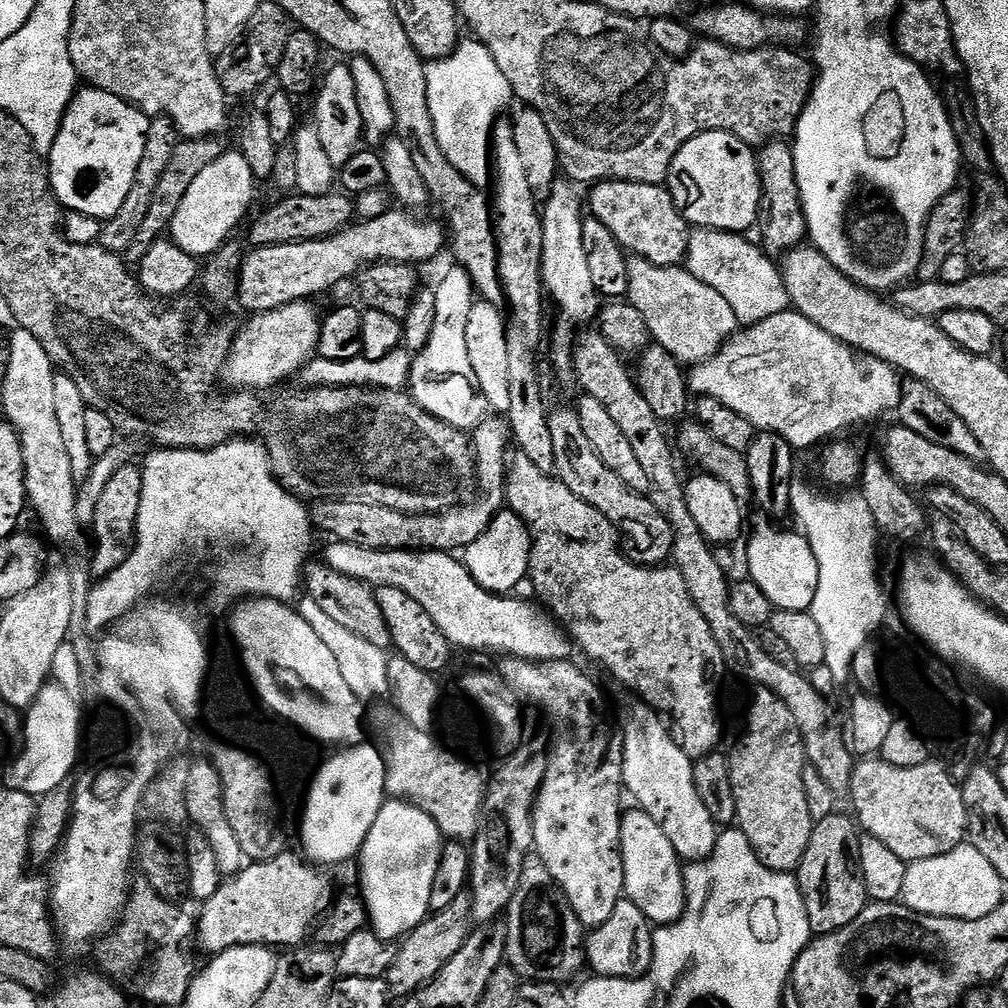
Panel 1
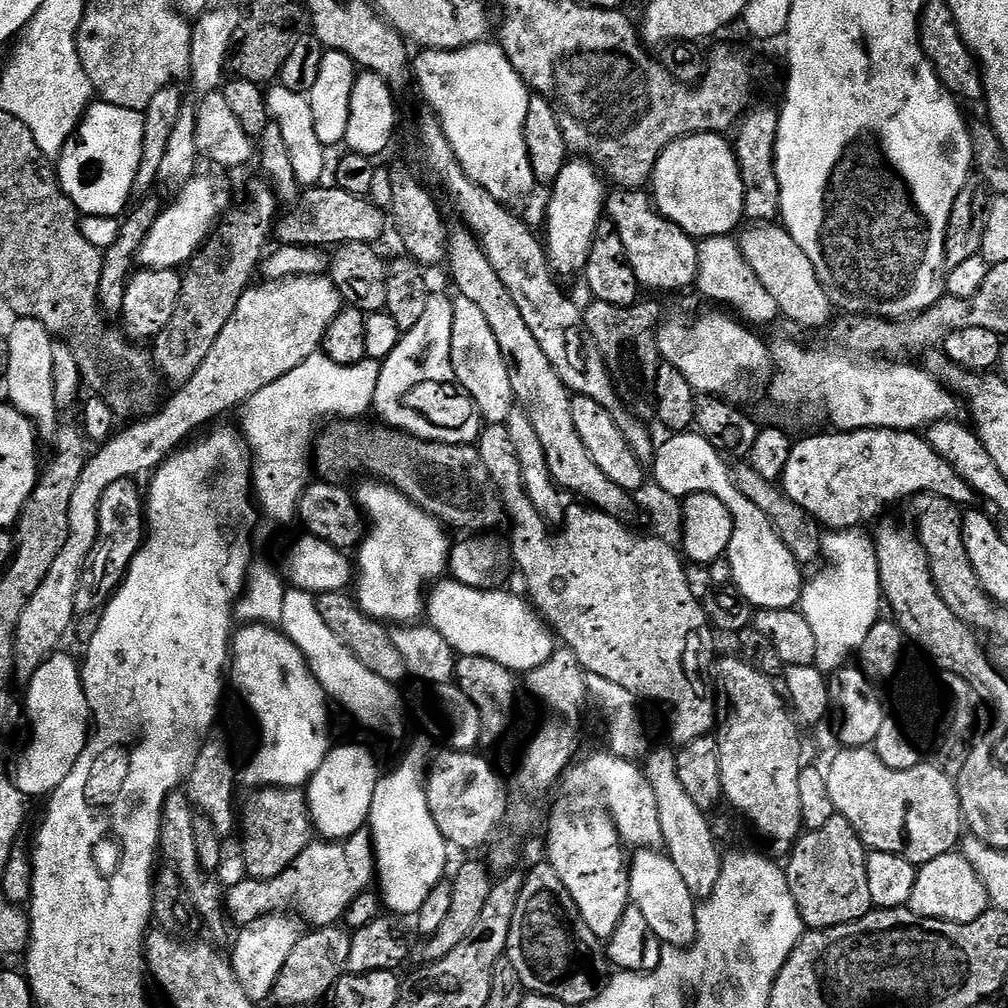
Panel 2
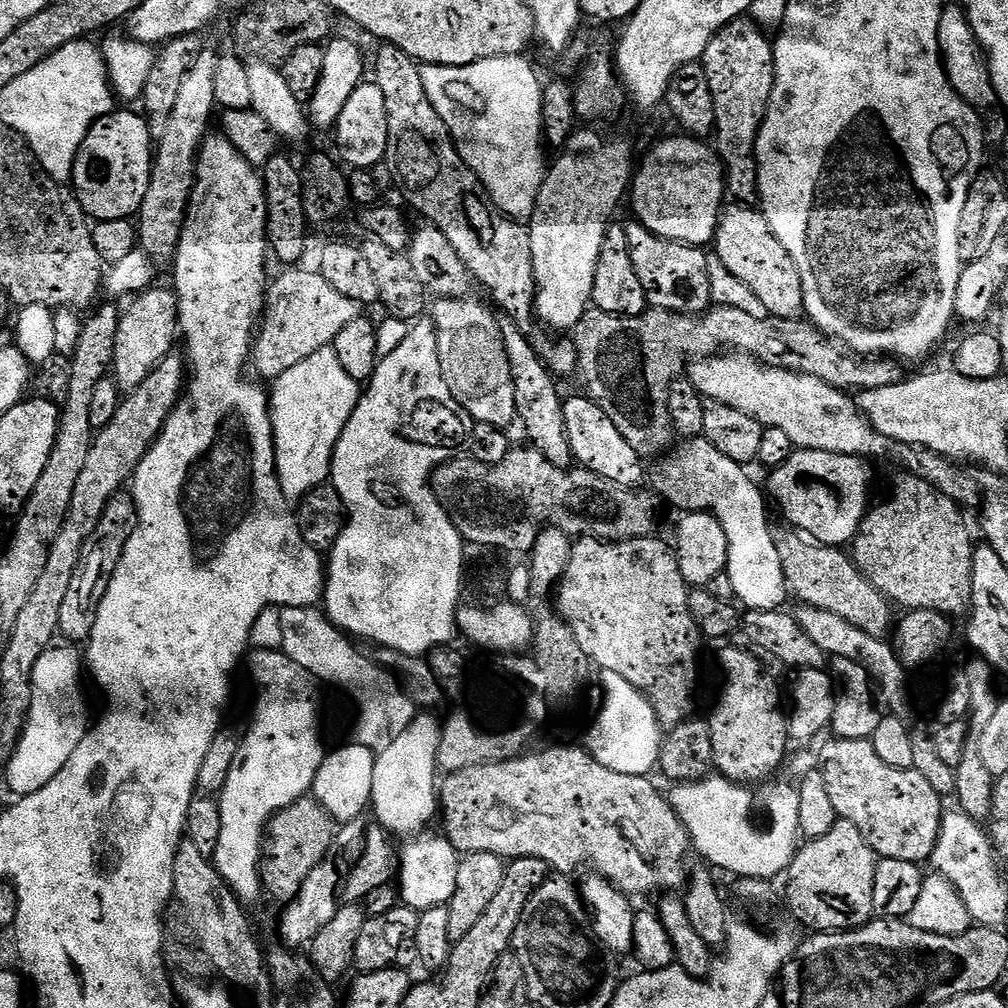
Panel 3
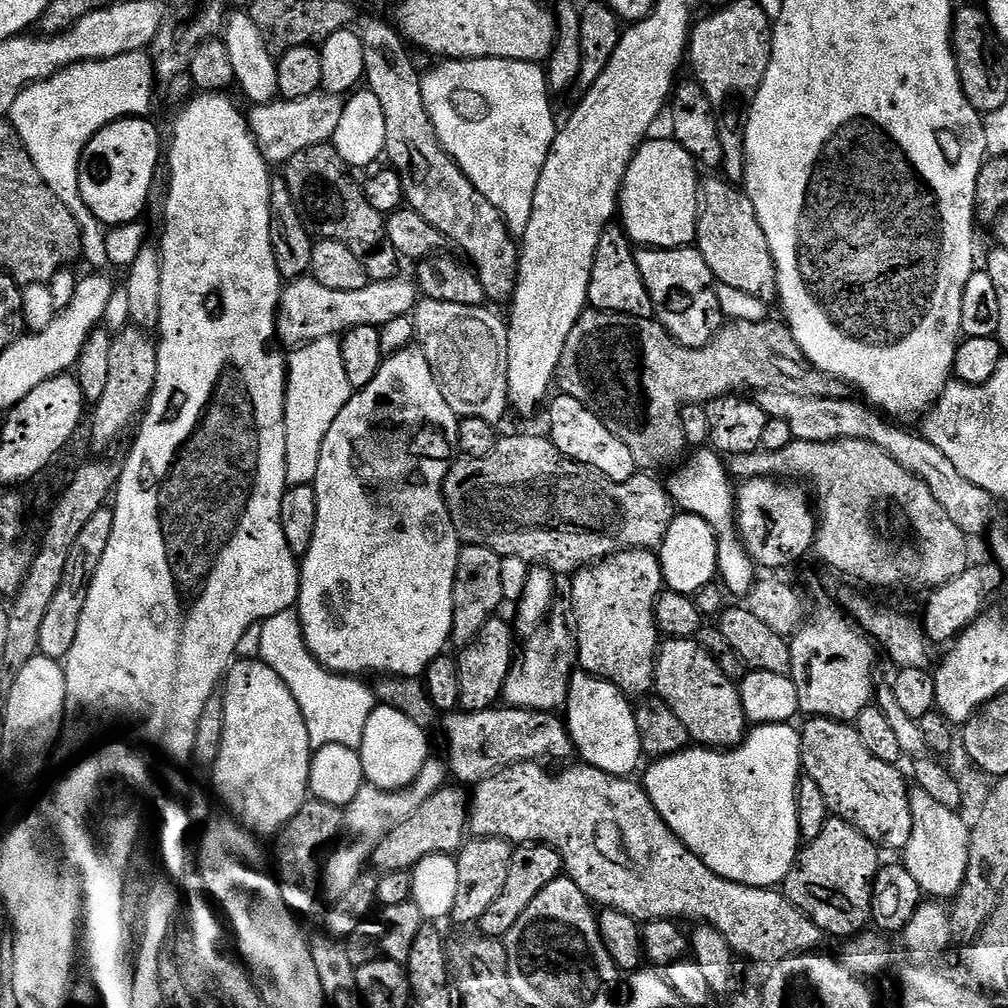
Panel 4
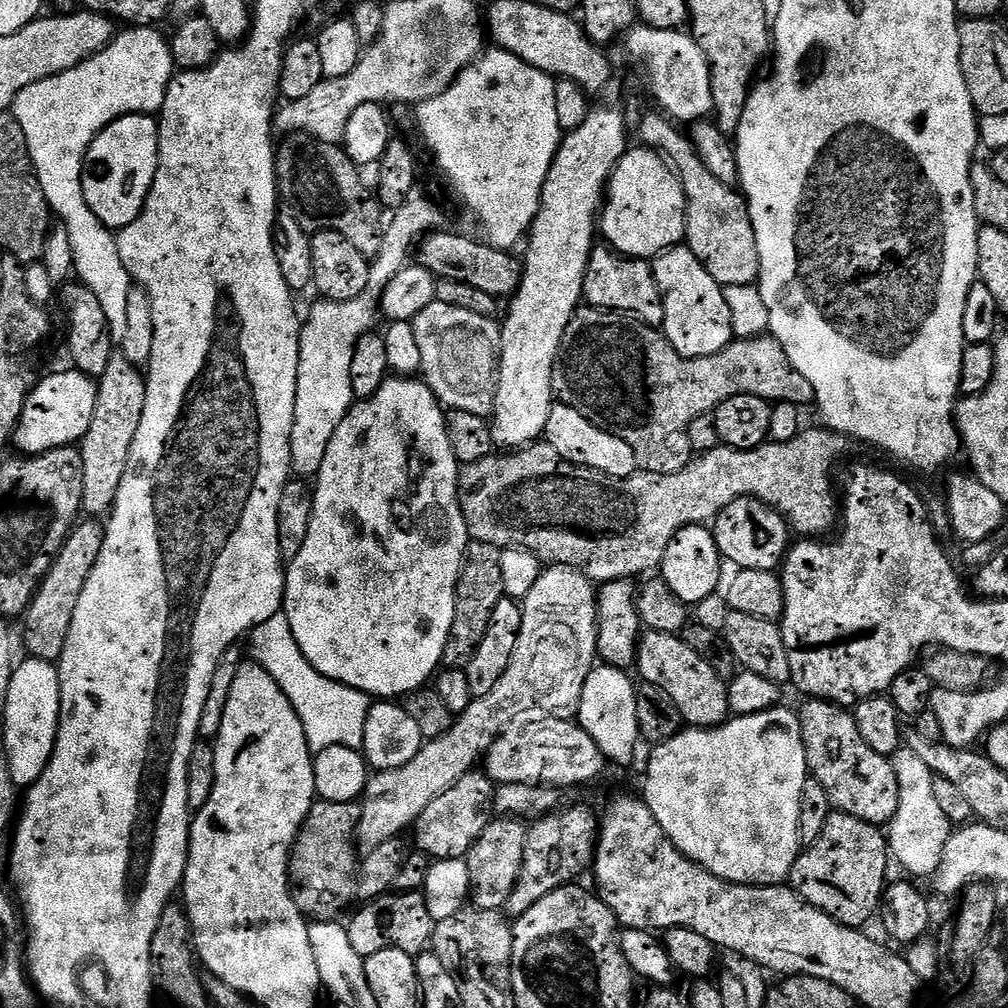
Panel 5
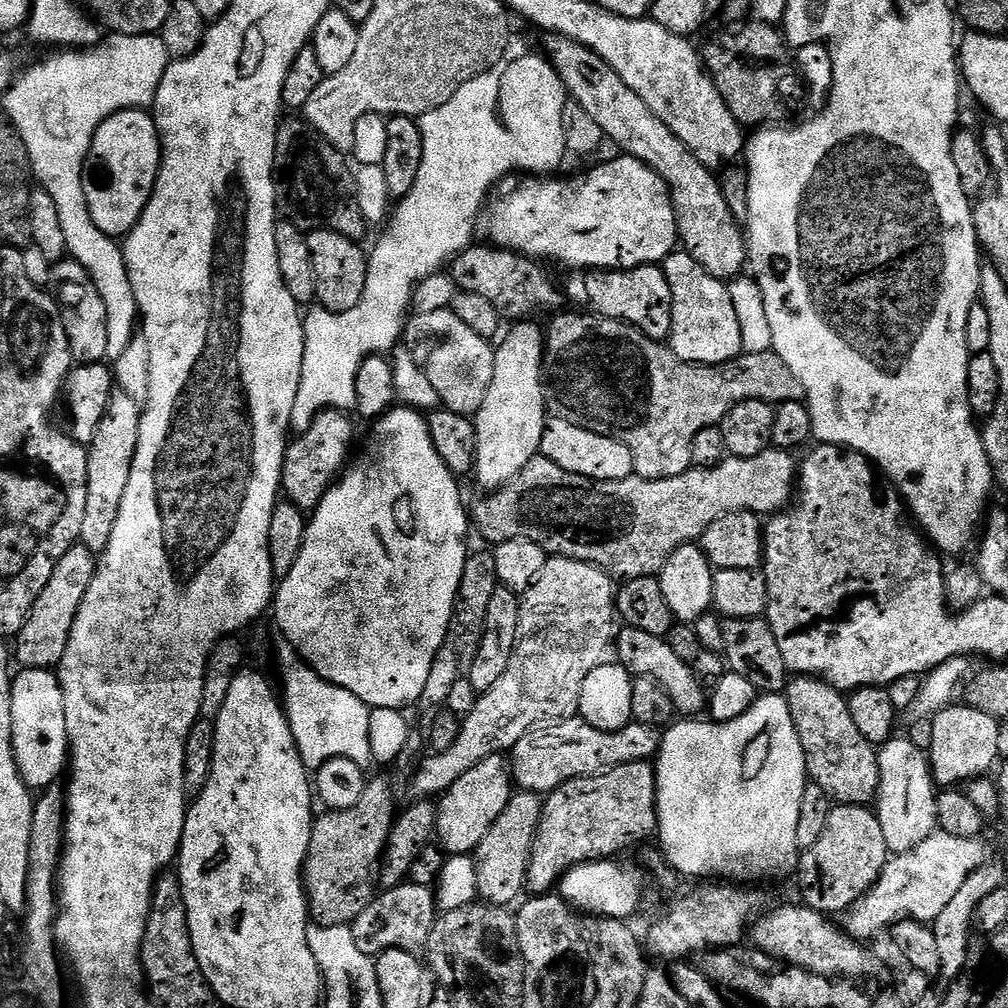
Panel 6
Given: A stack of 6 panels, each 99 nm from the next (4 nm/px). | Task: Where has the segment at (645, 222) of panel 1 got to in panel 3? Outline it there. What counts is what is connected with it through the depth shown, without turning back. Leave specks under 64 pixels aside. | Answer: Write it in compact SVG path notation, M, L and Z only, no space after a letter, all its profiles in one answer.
M639 222L631 223L624 224L626 242L630 245L630 262L634 262L634 271L638 274L638 282L642 282L642 290L646 290L649 305L685 314L707 312L712 304L709 253L704 253L707 251L700 246L679 244L677 240L656 236Z

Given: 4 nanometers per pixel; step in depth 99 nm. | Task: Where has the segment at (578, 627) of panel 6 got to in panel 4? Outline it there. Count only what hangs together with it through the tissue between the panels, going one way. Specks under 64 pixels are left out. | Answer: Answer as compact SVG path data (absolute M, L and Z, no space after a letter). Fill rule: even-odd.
M553 615L539 630L533 631L506 678L502 697L510 708L531 708L533 712L556 712L568 702L568 686L578 664L578 648L570 620ZM430 758L422 766L421 774L408 788L398 789L397 792L382 790L378 786L365 782L354 794L354 798L344 808L344 825L340 831L340 841L327 853L322 865L322 892L329 901L342 898L342 894L350 891L350 886L358 882L358 878L369 867L374 850L390 834L390 830L402 826L402 822L409 820L440 788L445 787L450 780L450 771L443 759Z

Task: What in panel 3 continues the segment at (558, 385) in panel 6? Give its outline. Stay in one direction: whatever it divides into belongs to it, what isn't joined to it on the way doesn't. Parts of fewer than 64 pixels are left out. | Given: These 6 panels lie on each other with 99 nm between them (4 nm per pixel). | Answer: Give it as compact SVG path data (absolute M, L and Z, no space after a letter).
M721 304L709 307L703 314L685 314L649 307L647 312L637 316L606 314L606 310L592 306L576 323L574 339L578 354L576 363L578 380L584 383L583 395L593 400L606 414L606 418L610 418L610 422L618 426L618 434L622 434L622 438L626 438L626 442L630 442L630 446L634 446L634 450L642 458L659 457L673 447L674 433L670 422L670 410L664 404L664 400L668 396L670 382L685 375L690 358L715 356L721 350L745 352L755 360L775 368L785 368L791 372L801 372L803 376L822 378L822 382L849 394L894 385L906 378L906 372L899 368L901 365L895 359L857 358L832 337L825 336L807 319L787 320L777 316L754 318L751 314L746 314L746 310L734 310L734 306Z

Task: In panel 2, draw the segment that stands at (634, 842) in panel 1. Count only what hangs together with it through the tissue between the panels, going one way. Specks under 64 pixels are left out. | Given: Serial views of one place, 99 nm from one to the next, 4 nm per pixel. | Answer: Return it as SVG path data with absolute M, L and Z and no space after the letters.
M637 849L633 853L629 865L629 901L645 915L650 930L654 931L660 942L667 947L691 947L697 936L697 907L696 897L690 894L690 888L682 879L682 874L675 869L671 859L657 849Z

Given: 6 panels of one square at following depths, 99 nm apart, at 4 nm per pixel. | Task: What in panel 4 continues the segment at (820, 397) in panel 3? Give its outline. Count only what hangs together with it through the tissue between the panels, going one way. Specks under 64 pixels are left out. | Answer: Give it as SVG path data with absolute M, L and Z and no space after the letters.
M771 390L761 391L758 396L758 403L764 413L771 419L786 422L797 440L830 442L842 438L862 438L866 442L874 442L874 446L882 446L882 450L886 450L886 454L890 454L894 462L898 462L900 466L910 470L910 474L922 478L926 486L930 486L930 492L934 494L934 498L938 498L938 502L942 502L942 510L950 514L950 519L954 526L958 526L958 530L962 530L969 538L983 537L993 523L994 497L982 490L982 486L974 486L974 482L962 478L962 474L958 474L958 469L954 467L954 462L950 462L950 458L946 458L946 454L942 454L942 450L938 450L938 446L934 446L934 442L927 440L919 431L907 432L896 425L899 423L889 422L867 403L855 404L854 400L806 398Z

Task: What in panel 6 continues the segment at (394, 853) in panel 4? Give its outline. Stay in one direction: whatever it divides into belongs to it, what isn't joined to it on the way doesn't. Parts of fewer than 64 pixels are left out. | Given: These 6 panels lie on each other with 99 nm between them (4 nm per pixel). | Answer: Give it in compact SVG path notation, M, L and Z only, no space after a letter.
M503 755L482 758L478 766L466 770L454 786L439 797L436 807L435 839L449 857L466 856L475 853L476 848L486 838L486 830L498 822L498 814L506 810L514 791L514 781L510 764Z

